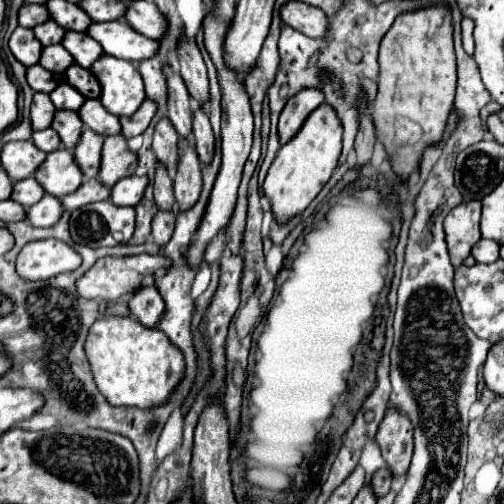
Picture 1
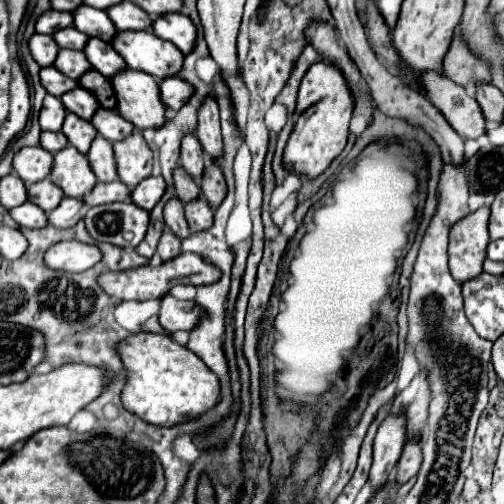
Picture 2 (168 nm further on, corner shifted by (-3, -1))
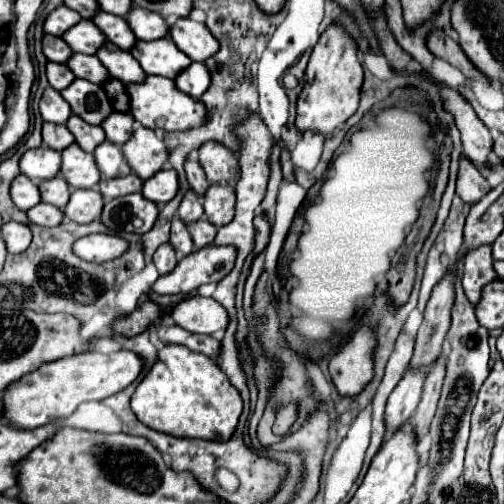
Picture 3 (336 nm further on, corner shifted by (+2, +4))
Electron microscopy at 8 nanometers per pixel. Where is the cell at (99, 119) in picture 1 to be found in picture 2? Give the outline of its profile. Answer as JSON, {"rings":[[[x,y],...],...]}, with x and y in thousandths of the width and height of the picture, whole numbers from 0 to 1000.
{"rings":[[[198,214],[187,234],[183,234],[183,246],[190,250],[190,258],[218,282],[230,282],[230,278],[246,278],[254,266],[262,266],[266,250],[238,234],[238,226],[230,226],[230,218],[210,218],[210,214]]]}

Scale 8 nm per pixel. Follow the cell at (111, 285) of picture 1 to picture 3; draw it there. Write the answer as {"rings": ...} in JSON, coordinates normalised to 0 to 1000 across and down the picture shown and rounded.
{"rings":[[[407,490],[367,506],[351,530],[319,546],[300,581],[308,585],[371,585],[403,562],[438,558],[466,522],[466,494],[458,490]]]}

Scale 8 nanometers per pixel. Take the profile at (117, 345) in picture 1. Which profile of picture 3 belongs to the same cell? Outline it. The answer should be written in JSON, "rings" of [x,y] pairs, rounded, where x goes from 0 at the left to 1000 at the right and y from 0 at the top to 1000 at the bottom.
{"rings":[[[327,685],[312,696],[312,716],[272,764],[260,788],[260,812],[280,839],[308,855],[442,875],[462,863],[482,796],[423,712],[363,685]]]}

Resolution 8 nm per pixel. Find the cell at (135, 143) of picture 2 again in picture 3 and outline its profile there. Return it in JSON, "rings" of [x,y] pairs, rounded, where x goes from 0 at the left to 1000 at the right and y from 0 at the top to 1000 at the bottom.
{"rings":[[[292,252],[268,256],[260,276],[240,288],[240,300],[260,339],[276,355],[296,355],[331,319],[331,296],[327,296],[323,276],[315,276],[308,260]]]}

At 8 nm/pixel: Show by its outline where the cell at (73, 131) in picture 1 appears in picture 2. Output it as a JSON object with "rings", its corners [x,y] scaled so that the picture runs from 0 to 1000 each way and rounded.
{"rings":[[[135,226],[123,250],[123,262],[131,266],[135,282],[163,306],[175,306],[183,278],[190,274],[194,258],[183,250],[183,242],[151,234],[151,226]]]}

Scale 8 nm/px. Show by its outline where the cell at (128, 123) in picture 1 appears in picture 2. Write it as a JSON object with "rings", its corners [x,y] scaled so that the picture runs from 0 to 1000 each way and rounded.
{"rings":[[[353,151],[329,155],[317,167],[317,179],[321,179],[321,202],[337,218],[357,218],[357,210],[365,210],[381,190],[381,171],[373,171],[373,163],[365,163],[365,155]]]}

